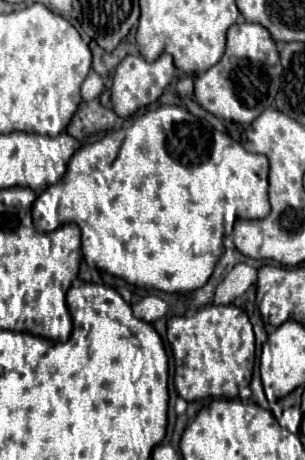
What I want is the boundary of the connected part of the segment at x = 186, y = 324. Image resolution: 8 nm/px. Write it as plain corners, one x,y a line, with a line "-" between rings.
209,306
191,318
173,316
167,322
167,338
173,348
173,384
187,402
203,398
237,398
239,388
249,386
255,362
255,336
243,308

